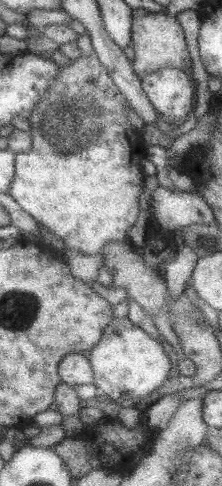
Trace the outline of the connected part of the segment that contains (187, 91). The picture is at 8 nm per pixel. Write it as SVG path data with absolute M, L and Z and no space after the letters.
M163 67L140 79L149 102L164 119L176 123L194 111L195 83L190 73L176 67Z

